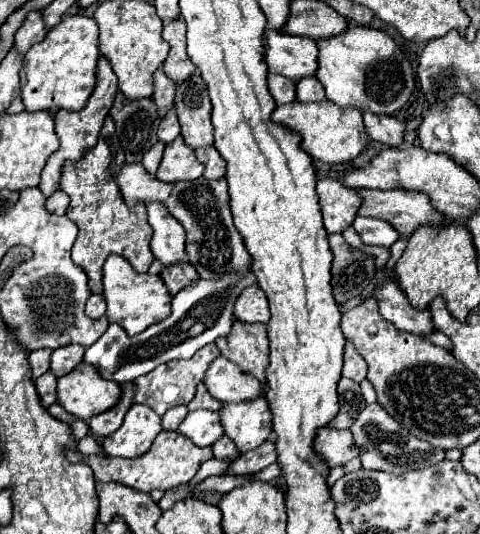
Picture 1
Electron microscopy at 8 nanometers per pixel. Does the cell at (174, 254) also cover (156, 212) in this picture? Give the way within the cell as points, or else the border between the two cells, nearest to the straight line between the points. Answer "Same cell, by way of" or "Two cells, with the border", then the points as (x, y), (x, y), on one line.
Same cell, by way of (165, 251)

